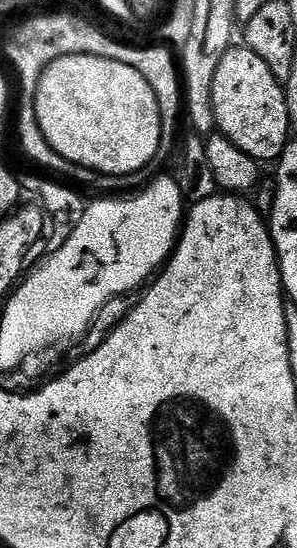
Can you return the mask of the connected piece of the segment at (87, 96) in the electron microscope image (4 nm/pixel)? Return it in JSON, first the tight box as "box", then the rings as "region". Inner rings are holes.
{"box":[35,54,163,175],"region":[[[89,54],[53,60],[39,81],[35,115],[45,140],[61,157],[96,175],[135,174],[160,157],[163,117],[157,96],[129,64]]]}

